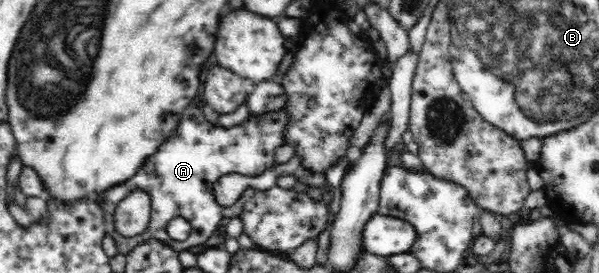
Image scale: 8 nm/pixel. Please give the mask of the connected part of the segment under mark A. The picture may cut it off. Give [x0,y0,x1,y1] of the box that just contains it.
[93,106,287,254]

